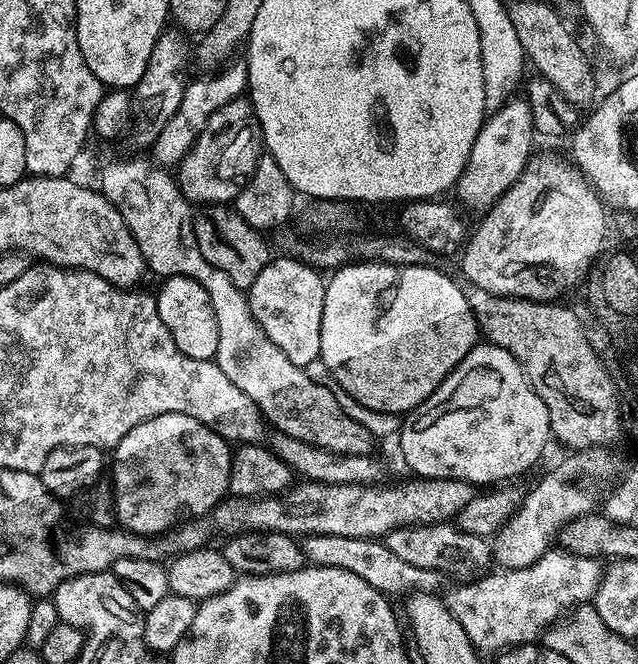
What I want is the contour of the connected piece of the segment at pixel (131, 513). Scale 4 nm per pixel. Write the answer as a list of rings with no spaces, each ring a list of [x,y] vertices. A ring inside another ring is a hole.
[[[158,414],[130,430],[110,456],[110,475],[114,498],[117,500],[116,519],[119,527],[150,536],[167,531],[181,518],[201,516],[229,495],[230,466],[233,449],[210,426],[190,418],[190,414]]]

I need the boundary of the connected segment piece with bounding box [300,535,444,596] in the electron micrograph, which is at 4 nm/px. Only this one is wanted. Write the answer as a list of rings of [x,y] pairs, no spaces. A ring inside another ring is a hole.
[[[310,535],[301,539],[300,547],[303,550],[304,559],[309,565],[313,567],[330,566],[331,568],[350,570],[362,578],[363,581],[370,583],[370,586],[374,586],[375,589],[387,596],[394,596],[394,593],[404,591],[404,593],[419,591],[434,594],[440,590],[438,588],[444,583],[444,577],[440,572],[426,570],[424,567],[411,566],[408,562],[402,561],[402,558],[398,558],[393,551],[390,551],[387,543],[376,538],[360,539],[345,538],[342,535]]]

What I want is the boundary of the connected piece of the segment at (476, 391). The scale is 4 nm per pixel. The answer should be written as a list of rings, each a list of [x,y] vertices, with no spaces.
[[[480,342],[426,402],[403,417],[398,441],[409,473],[417,477],[496,486],[522,475],[543,454],[551,436],[546,402],[538,398],[519,360],[497,344]]]

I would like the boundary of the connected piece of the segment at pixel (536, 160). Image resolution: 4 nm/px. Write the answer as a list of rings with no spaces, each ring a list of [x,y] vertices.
[[[533,155],[527,165],[522,170],[520,177],[512,183],[505,192],[500,195],[498,202],[479,217],[480,225],[476,229],[471,229],[466,243],[463,245],[462,253],[464,257],[460,260],[460,268],[464,271],[464,280],[470,284],[482,286],[482,290],[490,290],[499,296],[515,296],[518,300],[542,300],[545,302],[555,301],[563,294],[567,288],[572,288],[588,272],[588,267],[596,260],[596,255],[604,248],[604,235],[610,232],[610,220],[604,217],[605,201],[601,199],[595,188],[588,183],[584,173],[571,159],[563,160],[560,156],[539,156]]]

